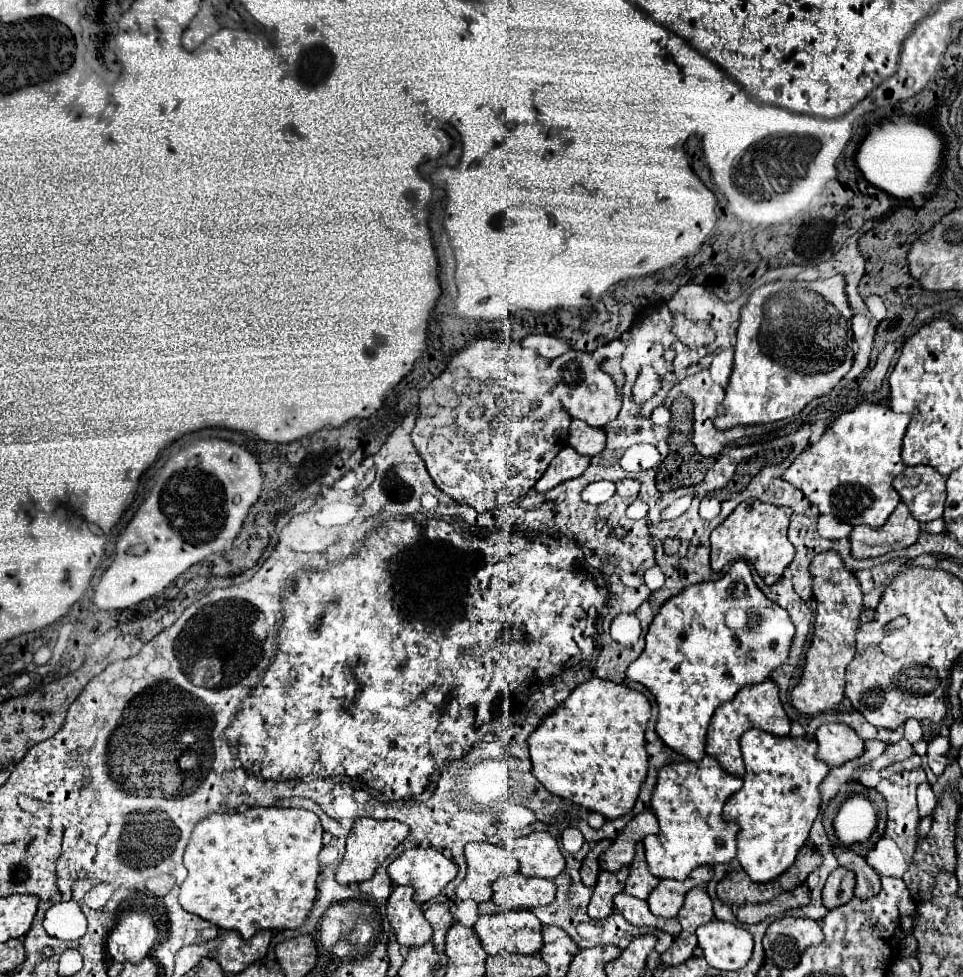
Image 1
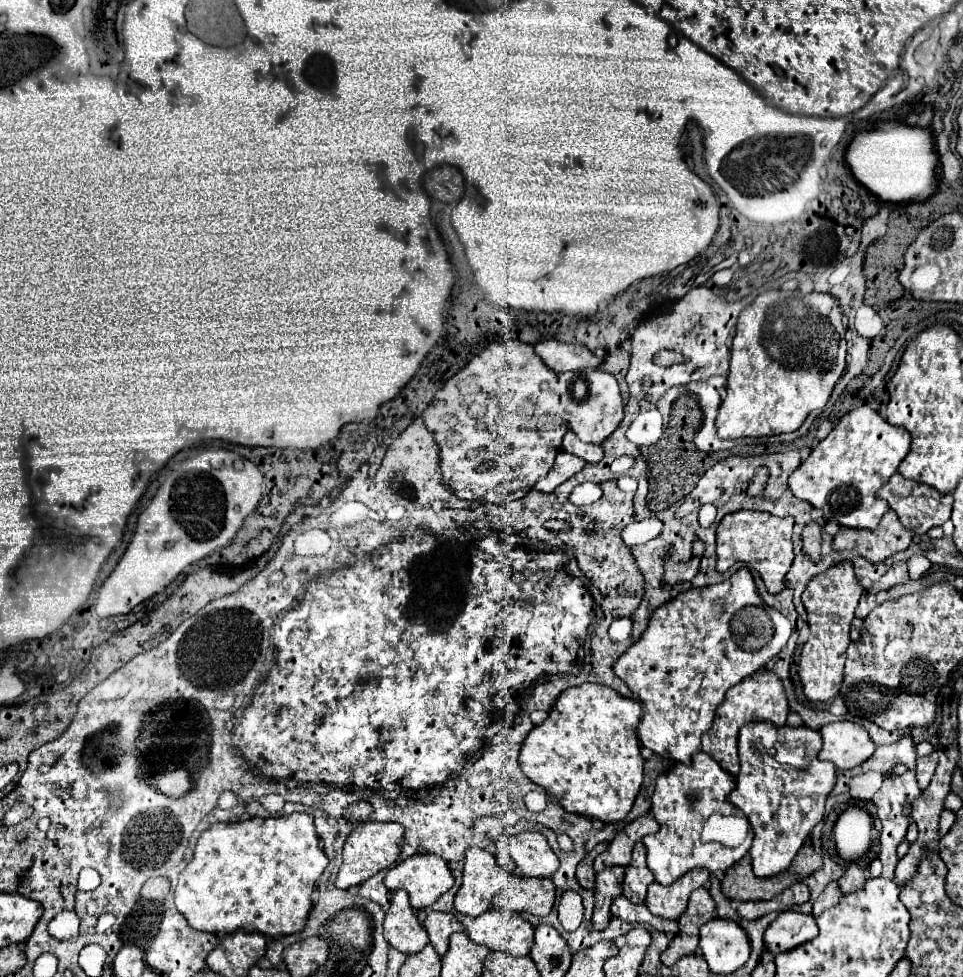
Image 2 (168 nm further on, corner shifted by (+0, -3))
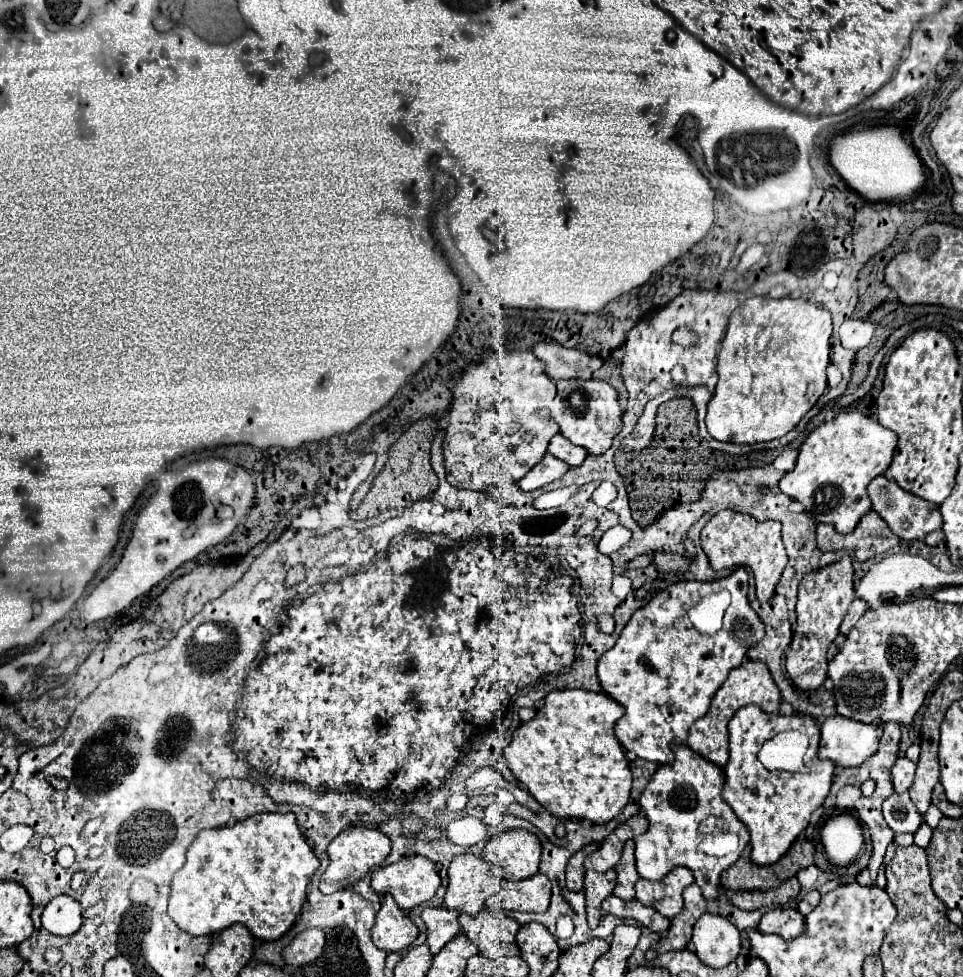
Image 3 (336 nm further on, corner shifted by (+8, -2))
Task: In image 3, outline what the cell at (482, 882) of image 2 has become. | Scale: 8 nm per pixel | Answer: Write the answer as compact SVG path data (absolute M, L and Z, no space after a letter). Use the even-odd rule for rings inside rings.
M474 854L456 856L448 870L450 884L444 896L444 906L448 910L476 916L484 908L486 898L492 896L500 886L500 882L490 876L488 862Z

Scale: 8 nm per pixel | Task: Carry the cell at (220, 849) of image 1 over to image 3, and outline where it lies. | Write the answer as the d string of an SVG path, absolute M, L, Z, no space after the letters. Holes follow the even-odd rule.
M256 814L246 818L244 822L236 822L234 826L224 826L224 828L212 828L212 830L202 830L196 840L192 842L192 846L188 848L186 854L186 864L174 874L172 878L172 894L170 894L170 904L168 904L168 916L188 934L194 936L202 936L202 934L214 934L220 930L226 930L232 924L244 924L256 938L260 940L278 940L286 930L290 930L290 926L296 922L296 916L302 910L302 904L306 902L306 888L310 882L310 876L316 872L316 868L320 866L316 854L312 852L312 848L306 844L304 836L298 830L296 818L294 814Z

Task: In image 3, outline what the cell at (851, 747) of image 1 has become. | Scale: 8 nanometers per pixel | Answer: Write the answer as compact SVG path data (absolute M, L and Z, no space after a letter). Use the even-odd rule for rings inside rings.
M842 716L826 718L818 756L834 760L838 766L860 766L876 754L880 742L878 728L882 726L882 720L864 724Z

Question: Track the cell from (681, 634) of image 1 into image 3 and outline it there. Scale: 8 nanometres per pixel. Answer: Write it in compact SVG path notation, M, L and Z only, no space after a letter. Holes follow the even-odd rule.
M744 568L714 582L682 580L660 590L644 608L634 612L618 642L598 658L596 670L602 692L624 706L624 716L614 726L618 742L638 758L656 764L672 762L672 744L686 742L690 726L708 712L710 700L728 672L740 666L748 658L748 648L762 638L764 624L748 604ZM720 588L732 596L724 626L716 634L700 634L688 620L688 608Z

